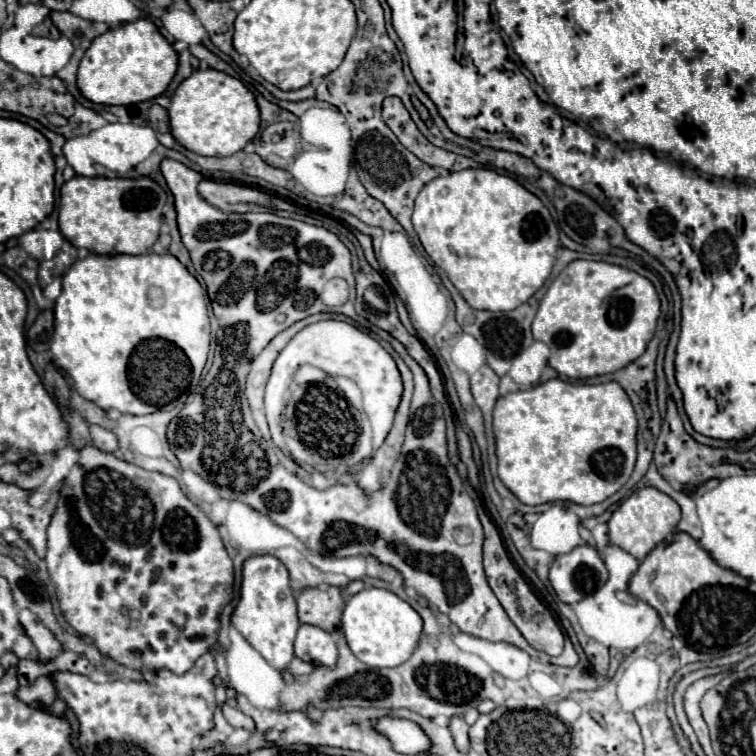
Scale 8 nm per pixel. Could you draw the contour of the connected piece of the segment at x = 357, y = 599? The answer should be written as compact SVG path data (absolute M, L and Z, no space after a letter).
M370 587L346 599L340 627L350 651L362 663L380 669L398 667L412 655L422 633L422 619L406 601L402 601L392 591Z

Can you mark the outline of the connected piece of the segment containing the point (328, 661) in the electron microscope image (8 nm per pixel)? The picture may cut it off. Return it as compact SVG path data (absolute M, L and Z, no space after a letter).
M302 625L298 629L294 651L302 661L326 669L334 669L338 661L338 647L332 635L312 625Z

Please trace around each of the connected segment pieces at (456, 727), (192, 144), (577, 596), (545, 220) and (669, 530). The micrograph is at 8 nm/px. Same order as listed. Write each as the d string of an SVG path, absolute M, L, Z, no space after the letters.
M452 717L450 719L450 731L452 731L452 737L454 737L454 745L460 753L468 753L470 749L470 741L468 741L468 725L462 717Z
M196 69L196 73L184 79L172 95L168 117L172 137L188 151L204 157L234 155L242 151L260 129L256 97L242 85L242 81L216 69Z
M580 545L570 553L558 555L550 567L550 585L558 599L576 603L602 587L608 579L602 557L590 545Z
M462 169L432 179L416 197L412 223L426 253L442 271L446 271L452 285L472 309L512 311L526 303L550 277L560 245L556 223L542 201L518 181L498 175L492 169Z
M644 487L644 489L636 489L612 513L612 517L608 521L608 537L610 537L612 545L624 549L626 553L630 553L638 561L642 561L654 545L658 545L660 541L664 541L666 537L670 537L674 533L678 521L680 521L678 503L654 487Z

